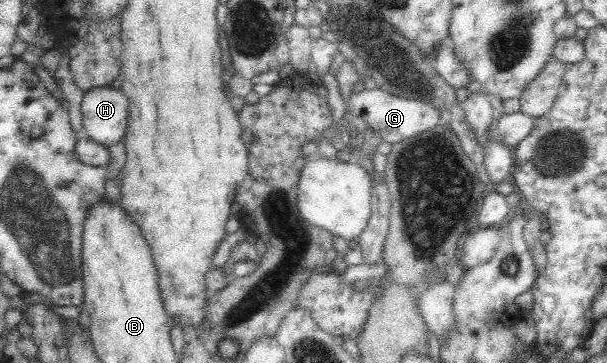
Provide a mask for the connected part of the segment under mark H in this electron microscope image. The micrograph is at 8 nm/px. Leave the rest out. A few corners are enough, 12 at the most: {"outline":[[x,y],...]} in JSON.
{"outline":[[89,88],[80,110],[91,140],[124,137],[129,112],[121,88]]}

